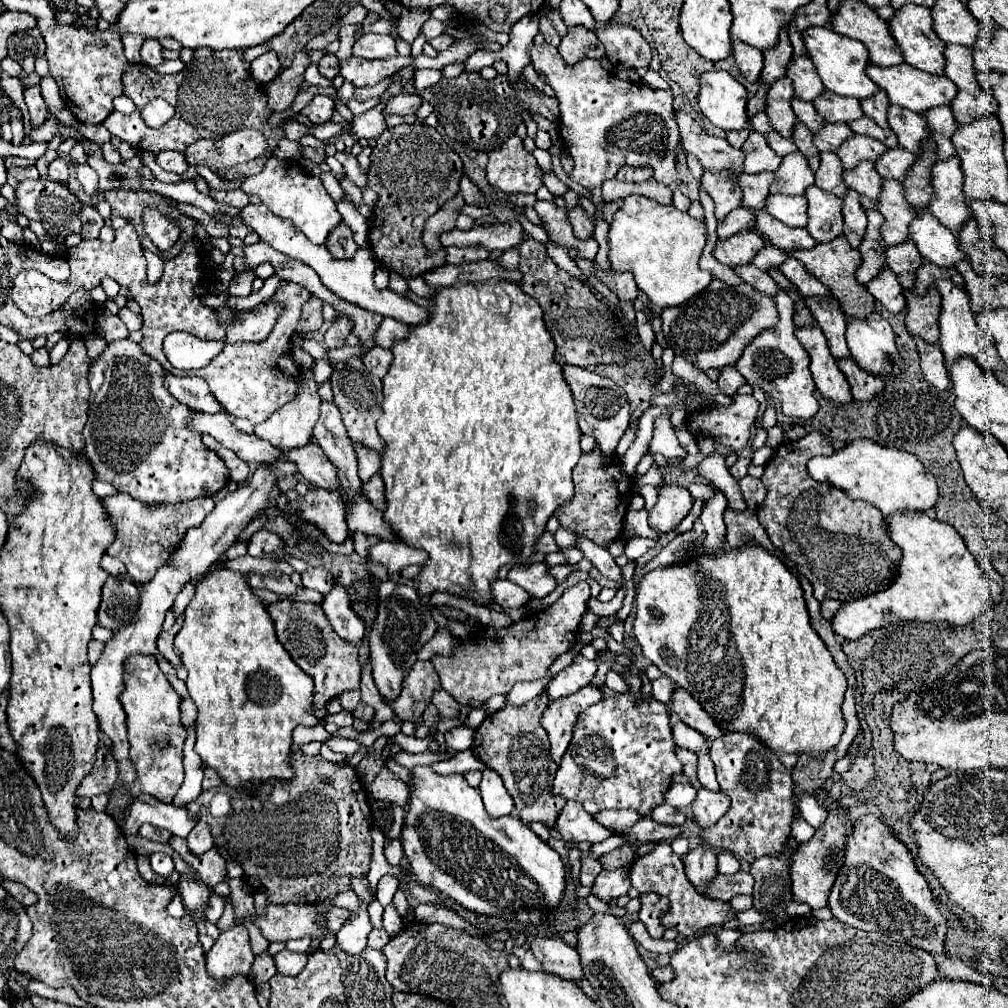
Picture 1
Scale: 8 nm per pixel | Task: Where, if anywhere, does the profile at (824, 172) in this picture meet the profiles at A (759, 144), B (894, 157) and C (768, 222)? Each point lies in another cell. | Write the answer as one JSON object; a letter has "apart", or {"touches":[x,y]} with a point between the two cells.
{"A":"apart","B":"apart","C":"apart"}

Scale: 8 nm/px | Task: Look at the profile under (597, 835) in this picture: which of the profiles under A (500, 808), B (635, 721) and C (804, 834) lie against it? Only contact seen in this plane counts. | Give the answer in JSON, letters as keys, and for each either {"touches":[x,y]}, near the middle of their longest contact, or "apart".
{"A":"apart","B":{"touches":[582,806]},"C":"apart"}

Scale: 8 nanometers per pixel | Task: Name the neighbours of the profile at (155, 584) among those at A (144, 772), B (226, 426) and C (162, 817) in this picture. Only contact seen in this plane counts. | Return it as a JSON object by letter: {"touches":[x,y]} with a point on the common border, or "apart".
{"A":{"touches":[126,715]},"B":{"touches":[270,460]},"C":{"touches":[129,806]}}

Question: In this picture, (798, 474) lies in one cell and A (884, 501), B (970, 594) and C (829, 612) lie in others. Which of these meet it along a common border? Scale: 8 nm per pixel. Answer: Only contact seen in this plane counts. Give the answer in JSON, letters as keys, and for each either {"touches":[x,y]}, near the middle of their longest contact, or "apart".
{"A":{"touches":[839,488]},"B":{"touches":[897,572]},"C":{"touches":[833,599]}}

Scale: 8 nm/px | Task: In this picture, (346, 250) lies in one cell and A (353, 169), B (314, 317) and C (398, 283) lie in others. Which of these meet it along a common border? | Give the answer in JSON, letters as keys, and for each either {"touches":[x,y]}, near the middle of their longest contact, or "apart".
{"A":"apart","B":"apart","C":"apart"}

